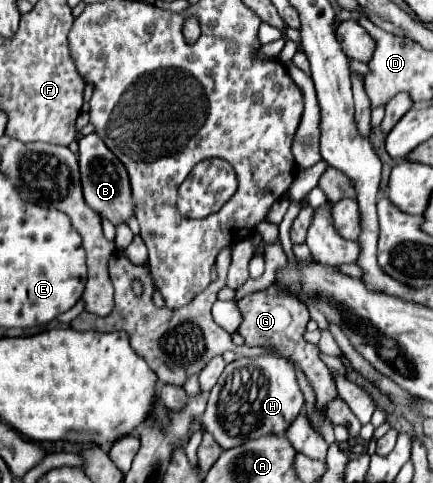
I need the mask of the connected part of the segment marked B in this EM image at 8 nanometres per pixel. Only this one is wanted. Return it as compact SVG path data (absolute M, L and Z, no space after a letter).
M95 133L79 139L79 171L81 171L83 199L99 217L111 221L117 227L135 215L135 205L131 201L129 173L125 165L107 149L107 145Z

